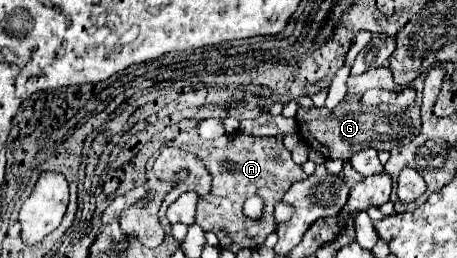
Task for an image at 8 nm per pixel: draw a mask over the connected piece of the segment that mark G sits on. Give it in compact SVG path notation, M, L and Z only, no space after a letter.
M388 67L370 69L368 73L362 73L362 75L350 75L346 99L336 109L322 115L322 109L318 109L318 107L310 107L310 109L298 107L296 121L298 121L300 137L304 139L304 143L312 145L324 157L350 159L350 155L356 153L356 149L364 149L364 145L372 145L378 151L382 151L382 149L390 151L394 147L400 147L400 145L406 145L408 141L412 141L420 133L420 127L422 127L420 105L410 109L410 113L380 113L380 115L370 113L368 115L368 109L364 109L360 105L360 97L372 87L380 87L380 89L388 89L388 91L404 89L392 81L392 73Z

